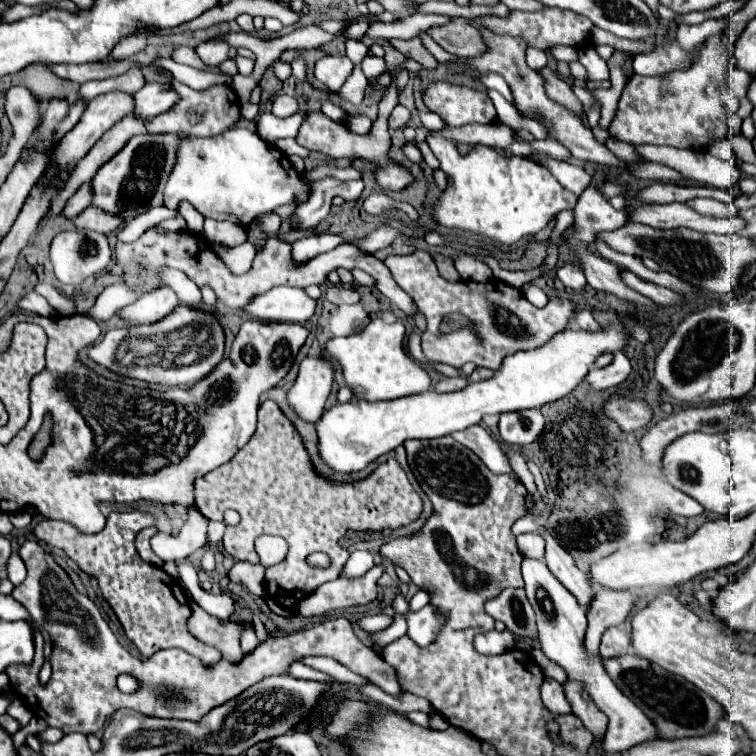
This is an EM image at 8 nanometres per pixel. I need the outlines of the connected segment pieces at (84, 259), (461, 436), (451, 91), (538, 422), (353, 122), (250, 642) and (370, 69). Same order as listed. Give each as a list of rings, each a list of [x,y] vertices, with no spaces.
[[[72,229],[72,231],[62,231],[60,235],[54,237],[52,249],[50,249],[50,261],[54,267],[54,275],[60,283],[78,287],[88,275],[104,271],[110,261],[112,261],[112,247],[106,235],[94,233],[88,229]]]
[[[474,425],[464,431],[458,431],[452,437],[460,441],[464,447],[468,447],[470,451],[474,451],[492,473],[510,473],[518,477],[510,465],[508,455],[500,449],[498,441],[494,441],[492,435],[482,425]]]
[[[430,83],[424,93],[428,109],[438,114],[448,126],[461,127],[466,123],[492,123],[496,119],[490,97],[482,91],[458,87],[450,83]]]
[[[524,409],[500,415],[500,437],[510,445],[530,445],[544,429],[544,415],[540,409]]]
[[[348,117],[346,119],[348,127],[354,131],[354,133],[368,133],[368,129],[372,127],[372,121],[368,117]]]
[[[244,631],[242,637],[240,637],[240,641],[242,641],[242,651],[244,651],[246,655],[252,653],[252,651],[258,647],[258,639],[256,639],[254,631]]]
[[[372,53],[366,55],[364,73],[366,73],[368,79],[370,79],[370,77],[378,77],[378,75],[382,75],[382,73],[386,73],[386,71],[388,71],[388,67],[386,67],[386,61],[384,61],[382,57],[376,57],[376,55],[372,55]]]

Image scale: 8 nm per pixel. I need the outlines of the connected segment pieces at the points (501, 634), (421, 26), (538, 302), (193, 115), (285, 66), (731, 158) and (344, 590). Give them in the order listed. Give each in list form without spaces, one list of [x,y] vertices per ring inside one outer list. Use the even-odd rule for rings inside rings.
[[[508,629],[488,631],[488,633],[482,633],[474,639],[476,651],[480,651],[484,655],[498,655],[498,653],[504,653],[508,649],[514,649],[514,645],[516,645],[516,637]]]
[[[416,13],[416,15],[404,17],[394,23],[374,21],[374,23],[370,23],[370,29],[366,31],[366,35],[370,35],[372,39],[414,39],[422,31],[430,29],[432,25],[444,25],[446,21],[450,21],[450,17]]]
[[[531,282],[523,285],[524,297],[530,301],[535,307],[542,308],[548,302],[546,294]]]
[[[168,77],[170,87],[178,95],[178,103],[170,107],[166,113],[160,113],[152,119],[146,121],[148,133],[188,133],[192,137],[212,137],[218,135],[226,129],[230,129],[238,119],[240,119],[240,109],[236,105],[236,93],[230,87],[224,85],[214,85],[204,91],[194,91],[174,77]]]
[[[280,58],[272,63],[271,68],[274,69],[275,75],[283,82],[287,80],[292,73],[291,64],[283,62]]]
[[[718,139],[716,143],[712,143],[710,145],[710,149],[708,149],[712,155],[716,155],[716,157],[720,157],[720,159],[726,159],[728,163],[736,163],[736,155],[734,155],[734,151],[732,151],[732,145],[730,145],[730,141],[728,139]]]
[[[374,565],[368,573],[360,577],[352,579],[340,577],[336,581],[322,583],[298,603],[298,615],[312,617],[312,615],[322,615],[326,611],[364,605],[372,601],[376,597],[376,581],[378,575],[382,575],[382,571],[384,571],[382,565]]]

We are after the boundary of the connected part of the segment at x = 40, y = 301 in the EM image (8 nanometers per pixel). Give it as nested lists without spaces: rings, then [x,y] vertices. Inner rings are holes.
[[[35,291],[26,294],[18,302],[18,309],[21,311],[28,311],[29,314],[37,314],[44,317],[55,315],[55,309],[50,306],[44,297]]]

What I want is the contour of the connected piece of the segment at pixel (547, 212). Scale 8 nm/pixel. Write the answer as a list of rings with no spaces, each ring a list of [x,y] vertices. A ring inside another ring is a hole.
[[[432,133],[426,135],[426,143],[430,145],[432,153],[440,161],[440,169],[448,175],[448,187],[440,193],[440,197],[432,205],[434,221],[442,227],[480,233],[482,237],[490,237],[504,245],[514,245],[516,241],[520,241],[528,235],[540,233],[552,215],[560,213],[562,209],[574,209],[574,205],[578,201],[578,197],[574,193],[570,193],[568,189],[564,189],[546,167],[532,163],[526,157],[510,157],[508,159],[486,145],[474,145],[474,149],[470,153],[462,155],[462,153],[458,153],[454,143],[450,143],[442,137],[436,137]]]

